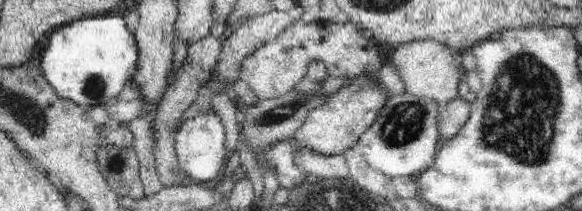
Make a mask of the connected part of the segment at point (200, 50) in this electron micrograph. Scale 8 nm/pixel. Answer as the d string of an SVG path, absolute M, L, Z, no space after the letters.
M211 34L202 40L189 43L188 55L184 60L183 66L179 68L178 80L176 80L176 84L170 90L166 90L163 94L162 104L158 105L157 112L153 118L153 122L155 122L153 153L155 156L155 171L164 188L180 188L180 186L184 186L182 181L186 174L178 166L178 157L174 146L177 124L179 123L179 118L184 116L184 113L197 99L198 92L200 92L199 84L202 81L209 80L210 69L219 58L222 44L223 41L217 42Z

